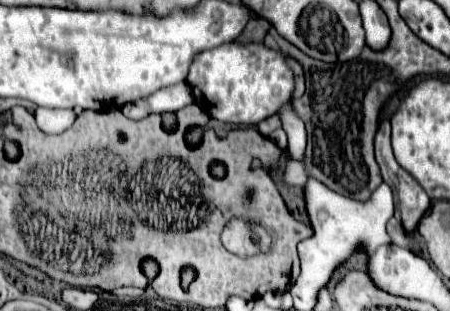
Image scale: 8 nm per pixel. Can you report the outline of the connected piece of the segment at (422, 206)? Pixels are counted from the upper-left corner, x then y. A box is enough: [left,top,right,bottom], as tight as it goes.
[375,118,431,234]

